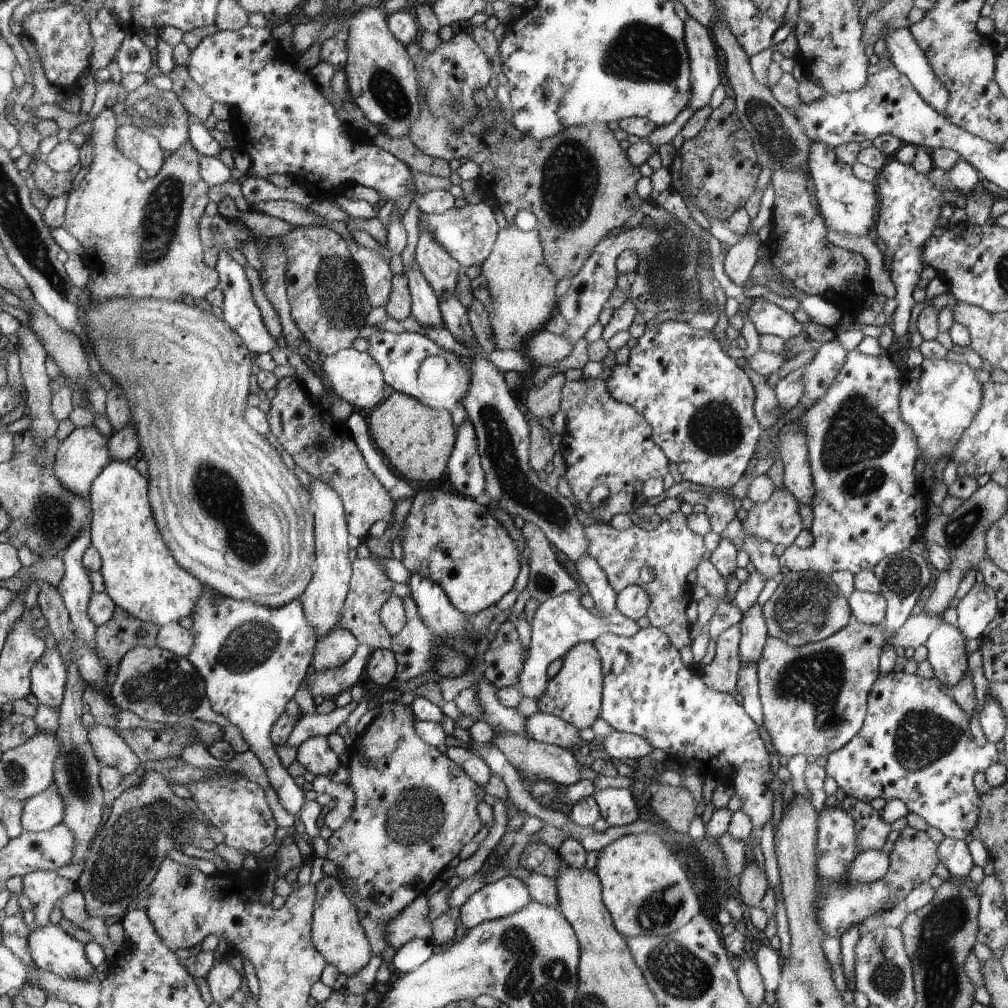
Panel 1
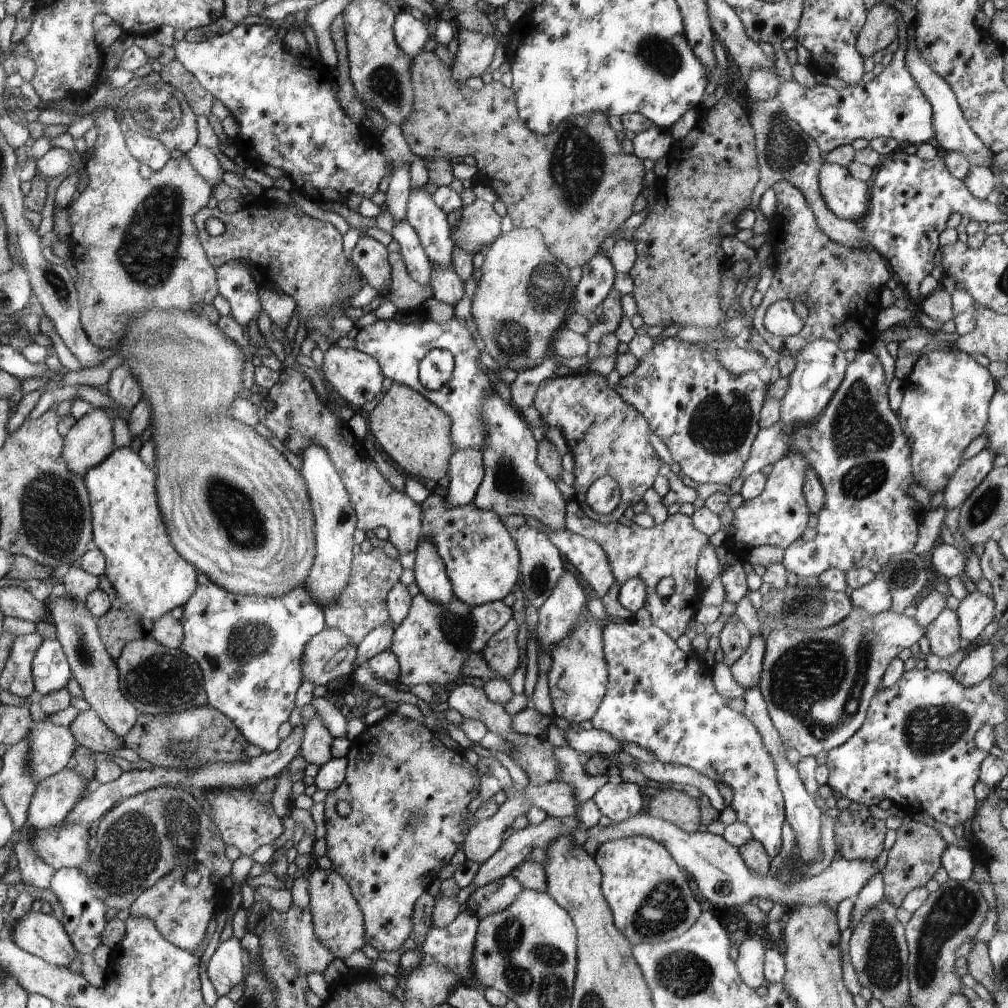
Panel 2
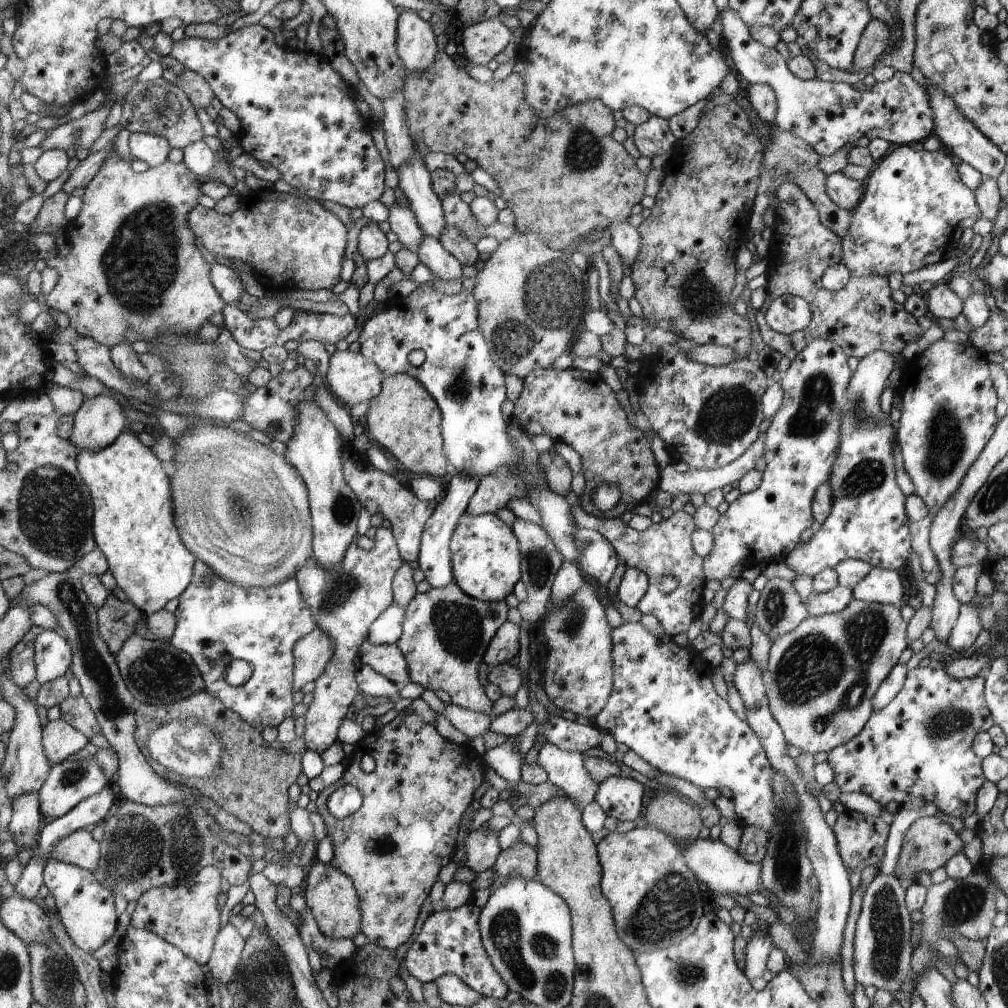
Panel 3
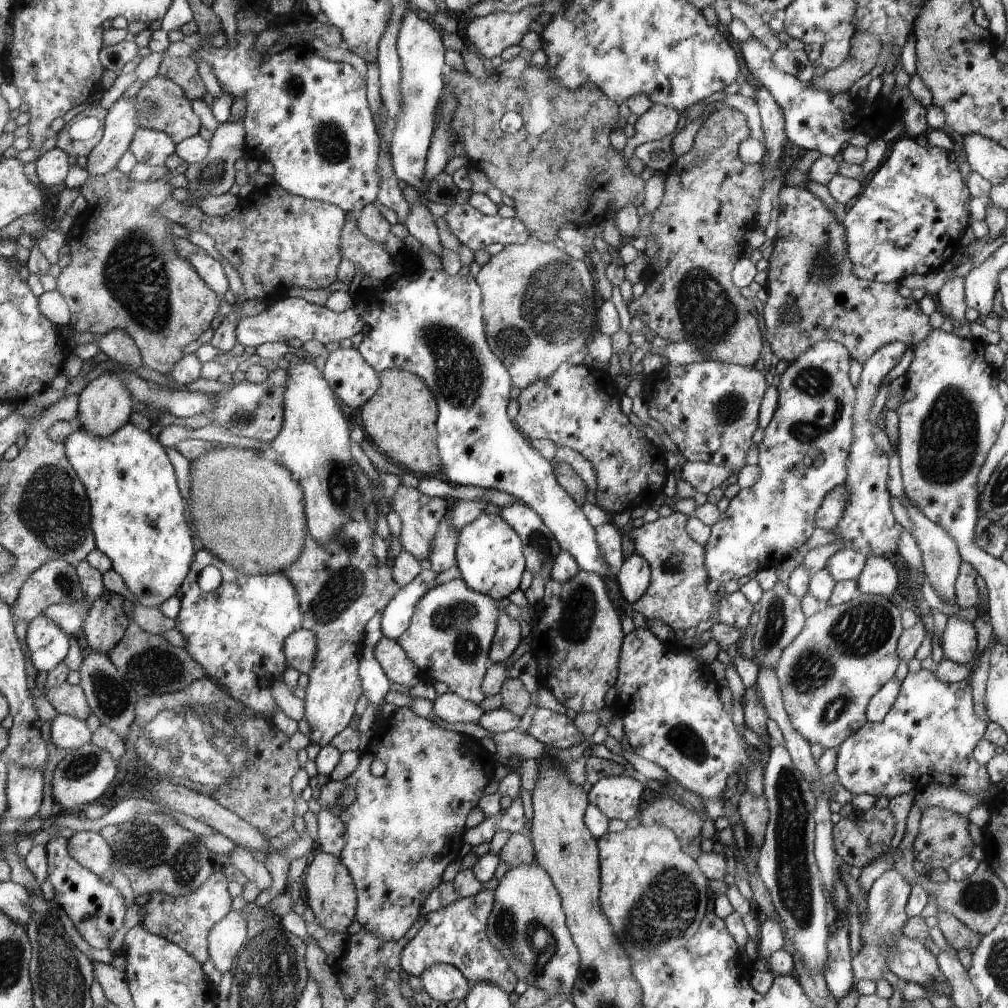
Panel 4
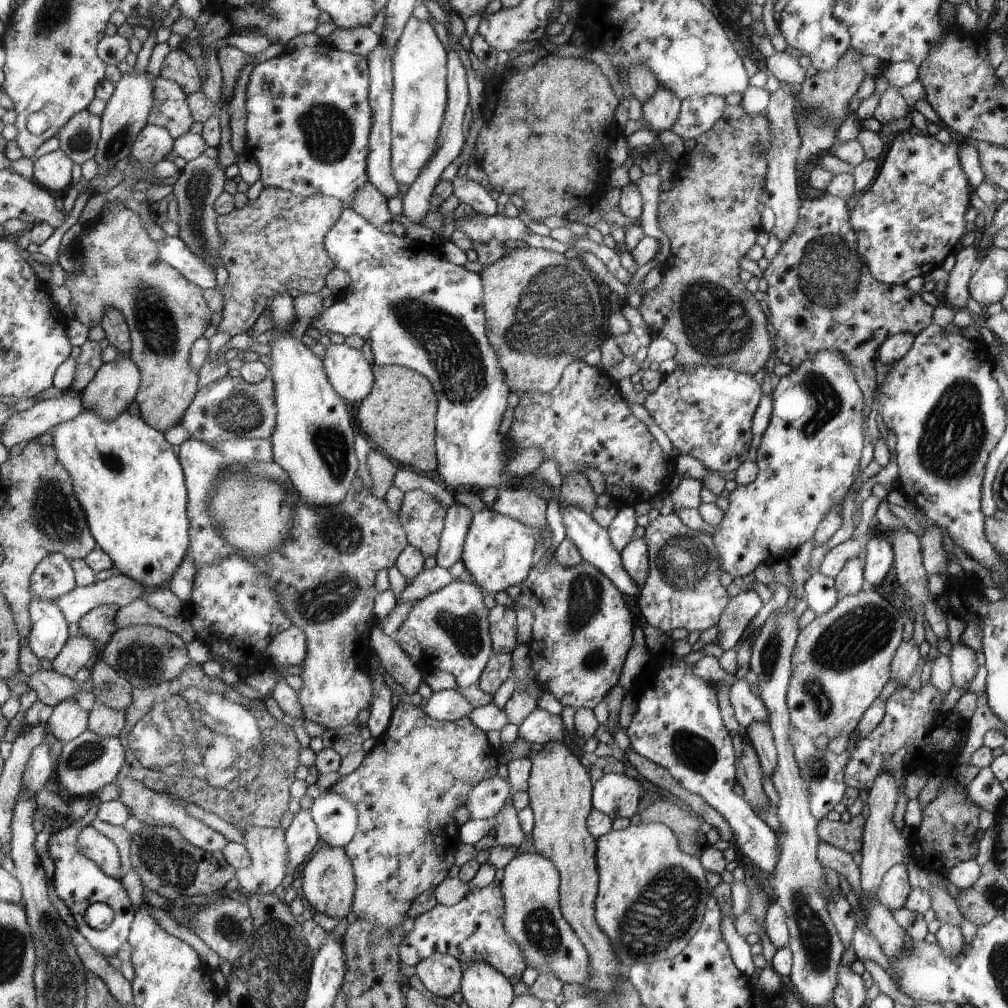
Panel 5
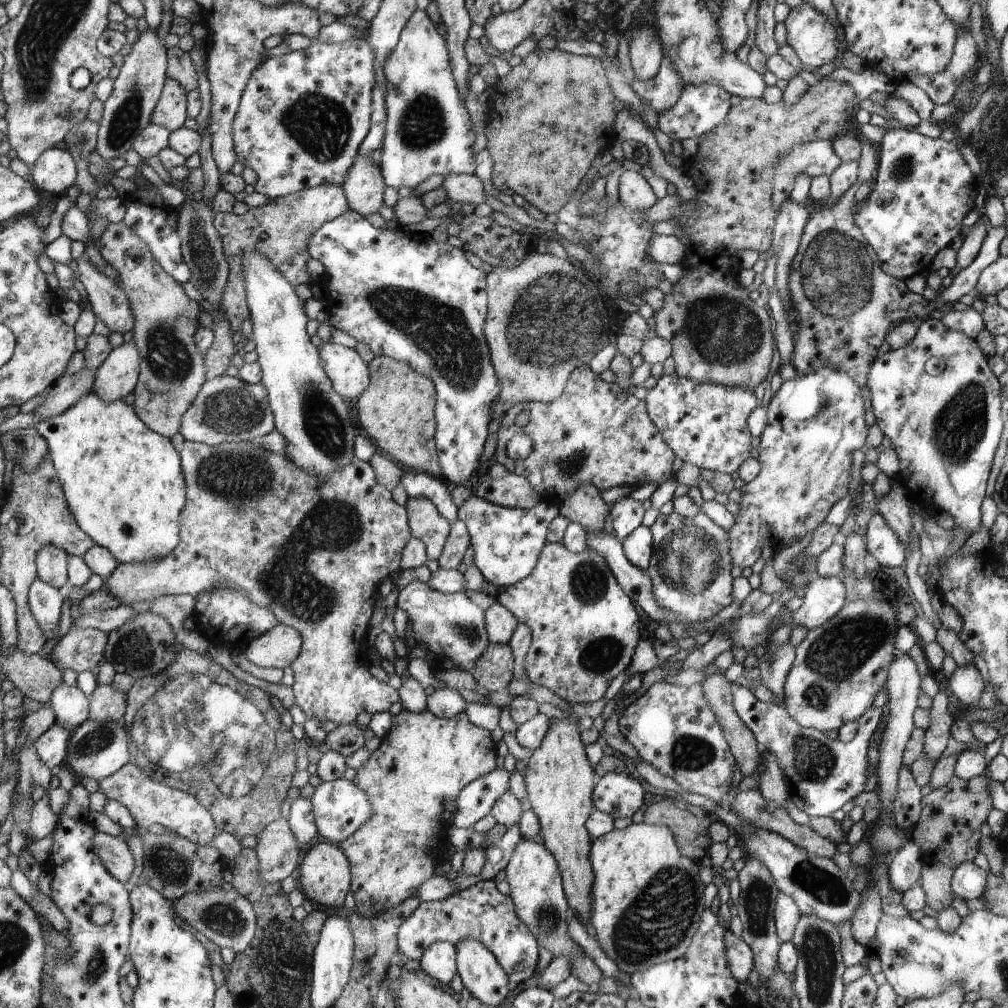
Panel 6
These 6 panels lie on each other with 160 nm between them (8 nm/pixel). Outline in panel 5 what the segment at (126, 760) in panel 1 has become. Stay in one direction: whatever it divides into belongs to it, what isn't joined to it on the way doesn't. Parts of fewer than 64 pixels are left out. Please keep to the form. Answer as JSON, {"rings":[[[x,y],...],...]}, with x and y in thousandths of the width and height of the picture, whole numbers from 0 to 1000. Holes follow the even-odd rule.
{"rings":[[[40,664],[29,671],[28,681],[36,685],[37,693],[54,702],[65,694],[74,693],[74,688],[79,686],[91,686],[91,674],[83,677],[74,676],[72,673],[58,669],[54,664]]]}

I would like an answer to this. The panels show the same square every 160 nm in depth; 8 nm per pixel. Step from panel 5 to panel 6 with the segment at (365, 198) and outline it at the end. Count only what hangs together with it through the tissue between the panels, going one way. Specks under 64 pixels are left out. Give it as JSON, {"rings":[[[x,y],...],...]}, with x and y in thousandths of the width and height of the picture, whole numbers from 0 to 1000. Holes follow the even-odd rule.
{"rings":[[[355,153],[347,167],[346,175],[338,184],[345,195],[346,206],[367,214],[382,202],[382,189],[385,187],[378,168],[368,158]]]}

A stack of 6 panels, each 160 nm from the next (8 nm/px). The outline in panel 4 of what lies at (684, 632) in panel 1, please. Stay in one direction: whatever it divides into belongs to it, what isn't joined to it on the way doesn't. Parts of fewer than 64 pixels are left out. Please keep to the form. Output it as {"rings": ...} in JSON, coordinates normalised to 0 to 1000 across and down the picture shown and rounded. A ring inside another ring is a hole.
{"rings":[[[669,507],[662,513],[654,513],[646,519],[625,525],[624,532],[628,536],[630,548],[633,549],[646,563],[646,576],[637,590],[628,600],[628,605],[638,609],[640,613],[657,615],[669,626],[683,625],[691,621],[695,615],[702,615],[708,603],[708,590],[702,585],[702,570],[699,563],[699,544],[692,540],[681,524],[684,512]]]}

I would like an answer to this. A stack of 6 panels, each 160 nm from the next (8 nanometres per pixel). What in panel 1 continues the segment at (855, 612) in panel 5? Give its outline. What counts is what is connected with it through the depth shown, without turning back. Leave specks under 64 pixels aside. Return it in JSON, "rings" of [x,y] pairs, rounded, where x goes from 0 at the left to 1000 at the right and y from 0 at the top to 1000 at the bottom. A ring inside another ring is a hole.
{"rings":[[[913,608],[910,611],[902,611],[901,615],[895,620],[895,623],[891,624],[891,627],[886,628],[884,632],[880,632],[877,624],[871,620],[865,621],[860,619],[855,619],[851,617],[847,612],[844,612],[842,618],[831,627],[828,627],[825,631],[818,633],[814,636],[810,636],[809,638],[804,638],[803,640],[796,640],[795,642],[785,642],[783,639],[780,639],[778,636],[772,635],[768,632],[762,632],[760,634],[756,649],[751,657],[751,670],[753,673],[753,691],[755,692],[755,699],[757,702],[757,718],[766,734],[768,739],[769,746],[774,750],[790,750],[790,748],[798,748],[798,750],[809,750],[813,752],[813,750],[820,751],[822,748],[825,748],[827,745],[834,743],[840,736],[843,736],[853,723],[856,721],[856,716],[860,707],[860,694],[861,688],[863,688],[863,684],[867,679],[867,676],[870,674],[870,671],[873,669],[872,664],[872,651],[875,647],[877,640],[887,640],[889,641],[906,641],[906,643],[911,643],[918,639],[922,634],[922,631],[935,619],[936,608],[931,609],[921,609]]]}

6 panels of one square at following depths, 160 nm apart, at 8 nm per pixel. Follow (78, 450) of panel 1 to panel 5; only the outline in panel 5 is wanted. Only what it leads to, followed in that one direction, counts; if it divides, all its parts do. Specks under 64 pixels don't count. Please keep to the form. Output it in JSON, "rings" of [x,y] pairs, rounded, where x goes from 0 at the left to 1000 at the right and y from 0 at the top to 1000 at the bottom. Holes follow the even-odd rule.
{"rings":[[[118,351],[114,359],[102,361],[93,375],[80,390],[81,403],[85,407],[96,410],[103,417],[112,418],[123,410],[123,407],[133,399],[137,385],[140,385],[140,368],[136,360],[128,353]]]}

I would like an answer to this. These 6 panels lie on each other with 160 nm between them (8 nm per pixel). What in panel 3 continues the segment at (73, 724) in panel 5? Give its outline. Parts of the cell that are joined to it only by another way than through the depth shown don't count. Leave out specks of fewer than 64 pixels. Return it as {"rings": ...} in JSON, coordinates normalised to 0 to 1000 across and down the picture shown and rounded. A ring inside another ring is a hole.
{"rings":[[[62,712],[47,716],[44,735],[45,747],[52,760],[63,756],[88,737],[86,730]]]}

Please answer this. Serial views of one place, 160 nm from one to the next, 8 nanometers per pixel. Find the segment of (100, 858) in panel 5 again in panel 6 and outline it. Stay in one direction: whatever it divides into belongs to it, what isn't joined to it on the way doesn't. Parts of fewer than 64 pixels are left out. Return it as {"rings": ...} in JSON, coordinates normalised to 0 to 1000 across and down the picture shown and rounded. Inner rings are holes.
{"rings":[[[96,824],[92,829],[92,841],[108,865],[123,877],[129,871],[134,860],[134,853],[129,845],[123,829],[111,829]]]}

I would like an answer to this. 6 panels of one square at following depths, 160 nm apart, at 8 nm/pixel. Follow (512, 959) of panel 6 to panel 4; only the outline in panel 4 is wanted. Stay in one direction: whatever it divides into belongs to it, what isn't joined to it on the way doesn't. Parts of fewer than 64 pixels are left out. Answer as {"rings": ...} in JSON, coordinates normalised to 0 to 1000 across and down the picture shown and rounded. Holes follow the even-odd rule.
{"rings":[[[478,882],[469,890],[454,892],[442,901],[422,906],[423,917],[399,943],[399,960],[405,968],[417,968],[433,955],[452,959],[467,975],[471,973],[494,977],[507,986],[513,975],[513,968],[498,945],[490,940],[485,932],[484,913],[489,904],[491,887]]]}

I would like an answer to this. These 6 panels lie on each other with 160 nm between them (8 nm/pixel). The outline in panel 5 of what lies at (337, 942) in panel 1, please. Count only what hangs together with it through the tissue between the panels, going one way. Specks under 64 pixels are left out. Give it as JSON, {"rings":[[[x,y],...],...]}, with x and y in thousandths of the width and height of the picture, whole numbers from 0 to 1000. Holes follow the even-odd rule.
{"rings":[[[339,840],[317,841],[304,855],[296,877],[302,885],[300,889],[304,899],[311,905],[329,909],[329,911],[343,911],[347,907],[352,886],[352,871],[348,853]]]}

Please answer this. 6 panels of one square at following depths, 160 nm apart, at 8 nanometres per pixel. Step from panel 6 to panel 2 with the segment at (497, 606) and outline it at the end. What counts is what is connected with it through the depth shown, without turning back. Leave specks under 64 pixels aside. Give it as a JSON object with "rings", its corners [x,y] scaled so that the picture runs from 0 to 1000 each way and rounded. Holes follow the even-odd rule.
{"rings":[[[506,614],[478,645],[478,653],[496,674],[504,674],[516,659],[516,645],[512,639],[514,619]]]}

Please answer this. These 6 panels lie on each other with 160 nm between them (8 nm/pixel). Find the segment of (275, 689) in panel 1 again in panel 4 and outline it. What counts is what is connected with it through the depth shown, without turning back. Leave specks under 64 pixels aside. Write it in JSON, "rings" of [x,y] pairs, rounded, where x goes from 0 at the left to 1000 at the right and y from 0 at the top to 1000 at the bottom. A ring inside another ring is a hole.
{"rings":[[[205,546],[196,547],[194,556],[177,587],[180,604],[174,613],[175,625],[185,635],[185,647],[191,652],[201,664],[203,671],[210,674],[218,683],[227,688],[230,693],[239,696],[243,701],[249,702],[254,708],[268,714],[269,710],[277,704],[272,694],[269,682],[272,675],[281,671],[287,663],[283,651],[283,635],[292,626],[301,623],[302,607],[299,603],[295,583],[286,571],[280,568],[271,570],[243,570],[236,567],[226,559],[220,558]],[[202,562],[214,562],[220,567],[218,581],[210,587],[200,587],[196,583],[196,565]]]}

